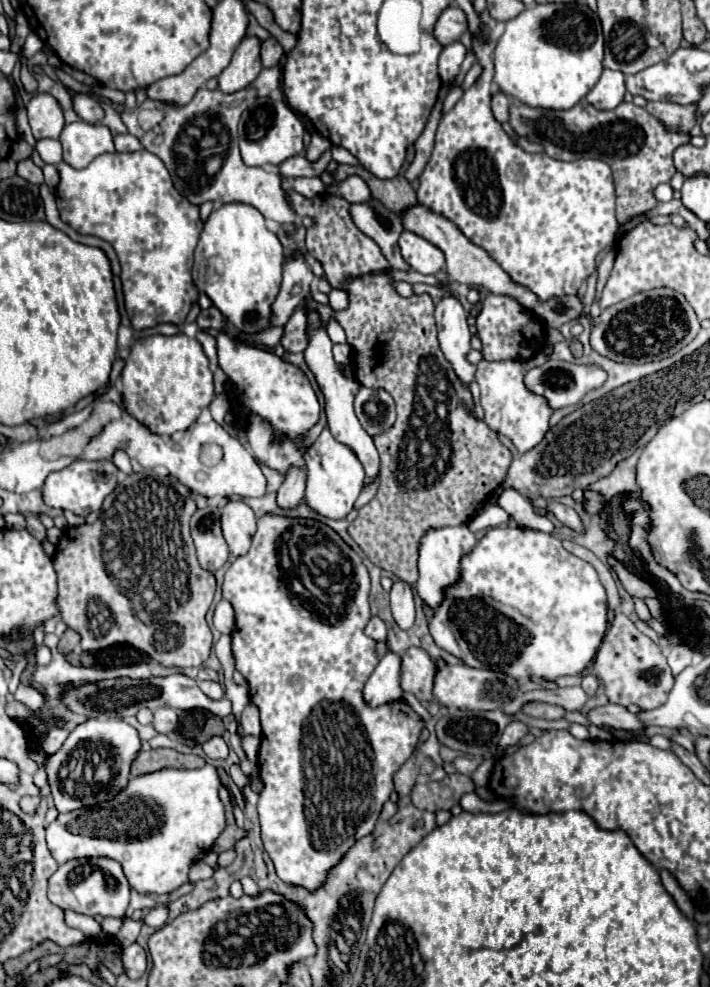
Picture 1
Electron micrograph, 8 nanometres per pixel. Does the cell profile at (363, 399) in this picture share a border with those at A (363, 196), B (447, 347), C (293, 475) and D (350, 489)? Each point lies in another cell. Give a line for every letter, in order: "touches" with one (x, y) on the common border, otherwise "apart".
A: apart
B: apart
C: apart
D: apart

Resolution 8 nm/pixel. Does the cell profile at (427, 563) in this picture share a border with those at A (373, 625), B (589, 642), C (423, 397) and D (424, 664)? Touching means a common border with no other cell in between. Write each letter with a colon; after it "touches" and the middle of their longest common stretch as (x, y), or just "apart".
A: apart
B: touches (459, 575)
C: touches (421, 539)
D: apart

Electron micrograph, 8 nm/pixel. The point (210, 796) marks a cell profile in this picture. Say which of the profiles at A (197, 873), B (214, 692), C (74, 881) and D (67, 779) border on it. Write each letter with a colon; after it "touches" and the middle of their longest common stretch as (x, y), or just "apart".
A: touches (189, 869)
B: apart
C: touches (103, 856)
D: touches (98, 804)

